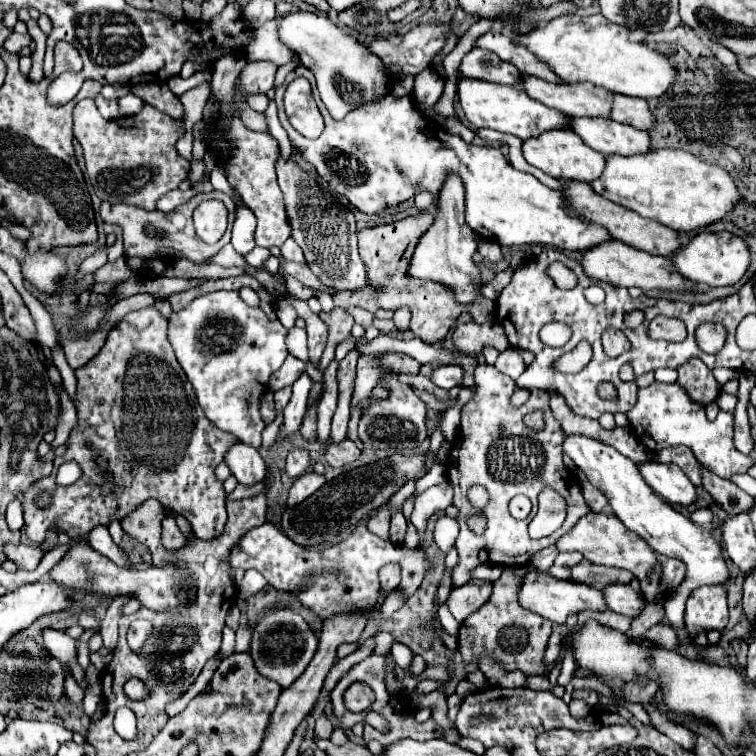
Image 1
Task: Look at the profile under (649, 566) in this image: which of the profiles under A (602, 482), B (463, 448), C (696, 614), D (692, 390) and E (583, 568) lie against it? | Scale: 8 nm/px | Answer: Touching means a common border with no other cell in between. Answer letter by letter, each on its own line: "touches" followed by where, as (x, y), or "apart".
A: touches (633, 531)
B: touches (572, 527)
C: apart
D: apart
E: touches (609, 566)

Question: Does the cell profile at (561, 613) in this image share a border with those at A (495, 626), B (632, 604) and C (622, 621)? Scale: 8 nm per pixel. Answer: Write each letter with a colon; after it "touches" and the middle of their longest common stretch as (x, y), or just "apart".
A: touches (530, 609)
B: touches (602, 598)
C: touches (591, 609)

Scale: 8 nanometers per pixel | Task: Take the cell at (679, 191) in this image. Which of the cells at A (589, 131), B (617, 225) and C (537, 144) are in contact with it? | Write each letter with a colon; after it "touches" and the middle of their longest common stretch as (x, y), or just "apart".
A: touches (628, 155)
B: touches (632, 210)
C: touches (601, 172)

